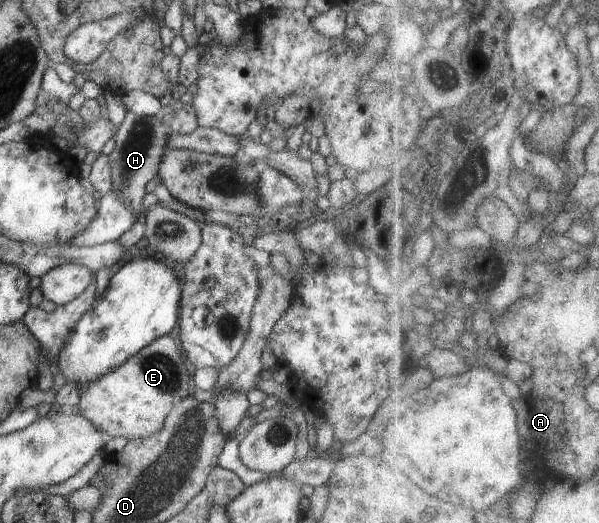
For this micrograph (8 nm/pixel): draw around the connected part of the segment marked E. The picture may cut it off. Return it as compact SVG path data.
M164 335L128 357L120 367L108 371L96 381L80 385L78 414L96 425L108 438L144 439L156 435L164 426L168 413L178 401L189 397L193 390L192 372L182 359L178 343Z

